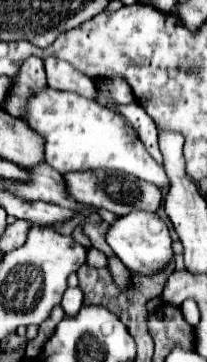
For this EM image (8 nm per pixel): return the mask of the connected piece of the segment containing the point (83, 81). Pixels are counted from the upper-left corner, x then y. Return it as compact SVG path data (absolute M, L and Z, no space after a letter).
M46 57L44 67L46 67L46 79L50 87L60 91L74 91L82 97L96 99L98 91L94 81L88 75L74 69L68 61L62 61L58 57Z

